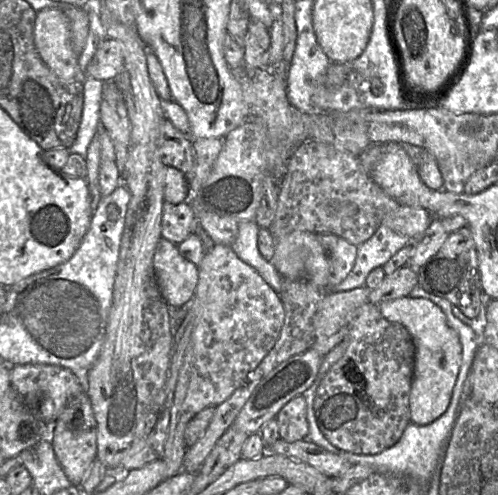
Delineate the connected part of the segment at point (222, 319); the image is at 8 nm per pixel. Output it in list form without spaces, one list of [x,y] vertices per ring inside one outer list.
[[[216,245],[205,255],[198,266],[198,284],[194,297],[185,307],[190,311],[193,331],[179,370],[168,435],[164,443],[162,458],[167,464],[167,477],[172,477],[182,470],[187,449],[184,431],[189,421],[204,408],[223,403],[244,383],[248,373],[255,370],[273,348],[285,319],[285,310],[278,293],[227,245]]]

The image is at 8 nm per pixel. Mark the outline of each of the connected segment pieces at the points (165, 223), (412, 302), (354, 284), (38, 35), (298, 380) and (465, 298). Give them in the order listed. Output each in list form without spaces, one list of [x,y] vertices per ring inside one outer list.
[[[188,201],[173,205],[163,202],[161,237],[178,245],[194,233],[197,219]]]
[[[407,296],[395,300],[382,301],[377,306],[386,320],[403,325],[413,339],[415,361],[409,398],[410,420],[412,423],[420,426],[430,424],[447,410],[451,401],[462,358],[462,346],[459,336],[449,325],[443,311],[427,299]]]
[[[380,225],[368,240],[357,247],[356,260],[348,276],[331,290],[343,292],[365,286],[368,274],[377,267],[383,267],[400,249],[410,244],[410,240]]]
[[[57,8],[37,12],[34,26],[35,48],[49,69],[65,82],[84,82],[78,58],[71,46],[70,21]]]
[[[314,349],[292,356],[273,369],[256,386],[233,424],[236,428],[253,434],[260,432],[261,427],[270,419],[276,418],[281,408],[296,396],[309,389],[317,378],[323,356]]]
[[[468,226],[449,234],[439,251],[419,269],[418,286],[430,294],[446,299],[472,320],[479,316],[482,287],[476,246]]]

